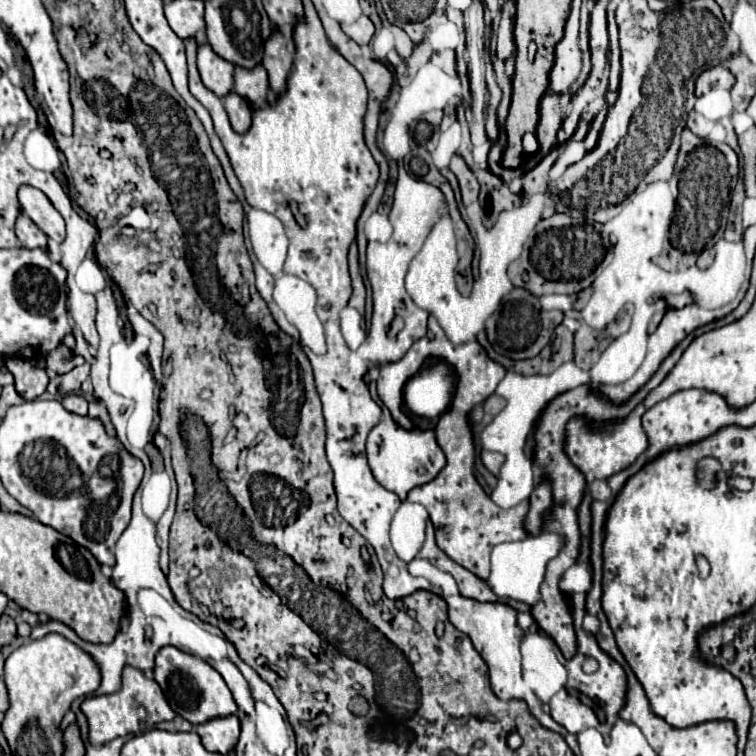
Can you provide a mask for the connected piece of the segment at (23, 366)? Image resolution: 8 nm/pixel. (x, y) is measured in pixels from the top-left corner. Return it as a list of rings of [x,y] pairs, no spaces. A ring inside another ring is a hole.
[[[5,359],[5,367],[11,371],[11,375],[15,377],[15,389],[17,393],[25,399],[25,401],[33,401],[37,399],[49,383],[49,377],[45,373],[45,369],[39,369],[35,365],[31,365],[25,359]]]

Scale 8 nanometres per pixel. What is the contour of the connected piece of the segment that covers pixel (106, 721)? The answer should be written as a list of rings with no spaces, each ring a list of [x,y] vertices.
[[[129,665],[123,669],[123,685],[119,691],[115,691],[111,695],[87,697],[81,705],[81,709],[89,719],[91,745],[103,745],[115,737],[123,737],[129,733],[135,735],[135,733],[155,727],[161,721],[171,721],[175,717],[161,687],[153,679],[147,679],[139,669],[129,667]]]

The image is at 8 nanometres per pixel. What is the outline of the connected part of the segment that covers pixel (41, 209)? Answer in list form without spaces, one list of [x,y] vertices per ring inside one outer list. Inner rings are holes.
[[[23,185],[19,189],[19,203],[23,213],[31,217],[31,221],[55,243],[65,241],[65,221],[59,211],[51,205],[51,201],[35,187]]]

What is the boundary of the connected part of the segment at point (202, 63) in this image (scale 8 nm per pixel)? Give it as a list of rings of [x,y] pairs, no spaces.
[[[207,43],[199,45],[197,65],[199,65],[199,75],[203,79],[203,85],[209,91],[213,91],[221,99],[231,93],[235,67],[229,61],[223,61],[221,57],[215,57],[213,49]]]

